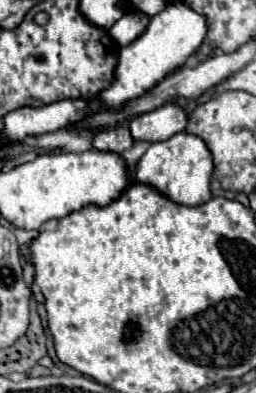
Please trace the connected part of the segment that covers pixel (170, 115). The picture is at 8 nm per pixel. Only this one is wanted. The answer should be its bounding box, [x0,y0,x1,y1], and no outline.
[129,100,187,142]

